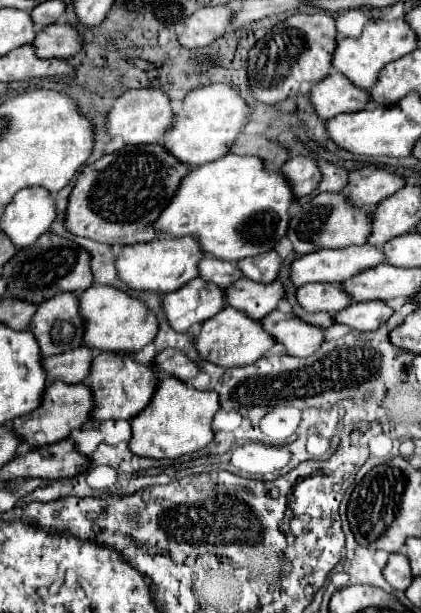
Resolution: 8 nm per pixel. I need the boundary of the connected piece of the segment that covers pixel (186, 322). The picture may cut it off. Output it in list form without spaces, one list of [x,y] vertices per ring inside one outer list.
[[[191,279],[185,287],[163,297],[163,309],[171,327],[187,333],[225,307],[225,291],[205,279]]]

